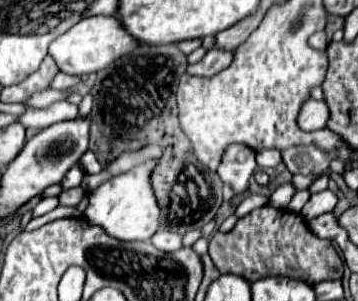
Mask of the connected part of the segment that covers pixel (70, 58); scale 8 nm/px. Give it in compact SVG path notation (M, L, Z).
M91 16L91 18L81 18L65 34L55 38L55 42L51 42L49 46L49 56L57 62L61 72L71 76L83 76L107 68L117 58L129 54L129 50L133 50L135 46L137 40L125 34L121 22L115 16Z

